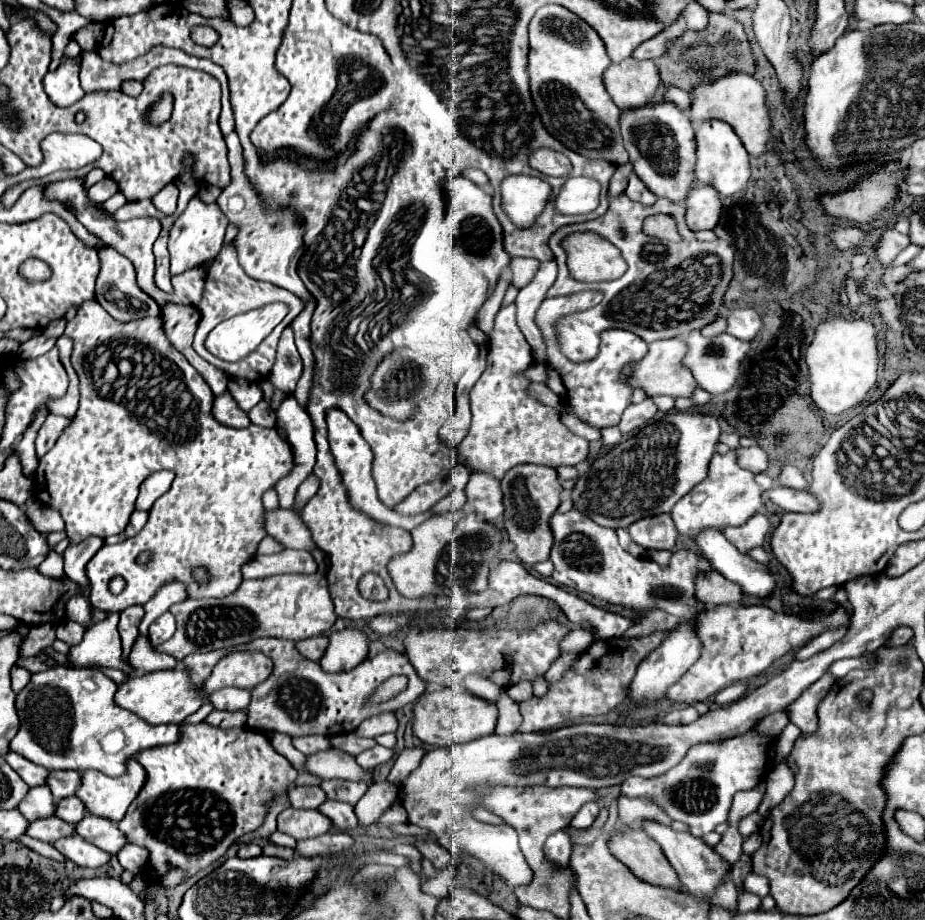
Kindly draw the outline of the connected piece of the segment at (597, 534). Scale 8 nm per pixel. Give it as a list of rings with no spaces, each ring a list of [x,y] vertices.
[[[571,509],[567,513],[555,513],[549,519],[549,527],[553,533],[553,547],[549,559],[555,567],[551,579],[559,587],[589,593],[597,599],[645,613],[645,617],[641,617],[639,623],[627,631],[627,637],[673,629],[679,621],[691,619],[699,611],[703,611],[703,605],[695,599],[693,581],[697,573],[709,571],[711,565],[703,557],[697,557],[693,551],[673,553],[669,565],[661,569],[651,559],[637,559],[627,553],[619,545],[615,529],[597,525],[577,509]]]

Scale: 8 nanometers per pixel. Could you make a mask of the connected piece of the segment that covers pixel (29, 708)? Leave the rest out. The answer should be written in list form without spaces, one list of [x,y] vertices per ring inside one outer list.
[[[51,667],[49,671],[35,673],[27,687],[17,693],[15,707],[19,715],[19,731],[9,741],[9,749],[19,753],[21,757],[45,767],[45,769],[95,769],[109,777],[119,777],[125,773],[125,761],[141,749],[167,745],[179,739],[179,725],[149,725],[145,719],[137,717],[127,709],[119,709],[113,703],[118,685],[109,677],[105,677],[97,669],[65,669],[65,667]]]

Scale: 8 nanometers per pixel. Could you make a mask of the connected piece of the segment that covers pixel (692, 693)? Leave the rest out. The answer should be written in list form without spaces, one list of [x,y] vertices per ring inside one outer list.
[[[719,605],[699,615],[697,633],[703,643],[703,653],[691,669],[667,689],[667,697],[677,703],[697,703],[715,697],[721,689],[735,681],[751,679],[771,667],[785,653],[803,647],[823,631],[833,631],[851,625],[851,611],[837,607],[829,613],[805,619],[793,613],[777,613],[767,605]]]

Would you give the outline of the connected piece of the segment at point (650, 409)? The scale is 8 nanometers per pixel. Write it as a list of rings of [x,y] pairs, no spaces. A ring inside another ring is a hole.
[[[645,399],[645,401],[641,401],[641,403],[629,405],[629,407],[623,411],[623,417],[621,417],[621,421],[619,421],[621,433],[629,433],[629,431],[641,428],[653,418],[655,413],[657,413],[657,407],[653,405],[651,399]]]

